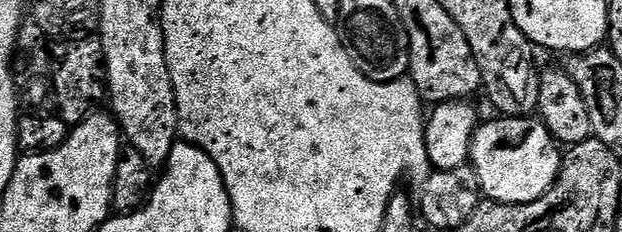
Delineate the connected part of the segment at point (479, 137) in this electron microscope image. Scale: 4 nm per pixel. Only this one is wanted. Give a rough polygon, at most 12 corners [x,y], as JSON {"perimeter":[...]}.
{"perimeter":[[538,118],[480,123],[480,193],[524,204],[551,189],[560,145]]}

